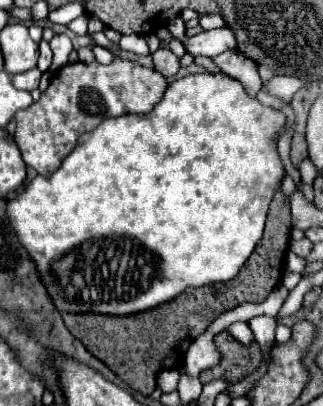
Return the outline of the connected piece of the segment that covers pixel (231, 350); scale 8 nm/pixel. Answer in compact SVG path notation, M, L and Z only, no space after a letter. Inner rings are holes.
M228 332L216 334L214 342L216 342L216 348L218 348L222 360L220 360L218 366L200 372L202 384L208 384L208 382L220 380L220 378L228 380L230 384L238 384L248 374L258 370L258 366L262 362L260 346L248 346L248 348L244 348Z

